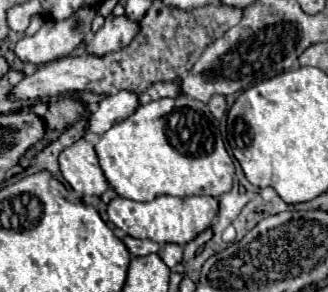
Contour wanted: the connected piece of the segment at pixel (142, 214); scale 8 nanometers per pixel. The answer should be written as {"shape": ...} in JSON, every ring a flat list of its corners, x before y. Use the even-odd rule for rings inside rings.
{"shape":[[116,197,108,205,108,219,122,229,126,235,136,237,136,239,150,239,160,245,164,243,176,243,176,245,186,245,190,243,198,233,210,227,212,219,218,213,218,201,214,197,156,197,154,201,148,203,138,203,130,201,124,197]]}

